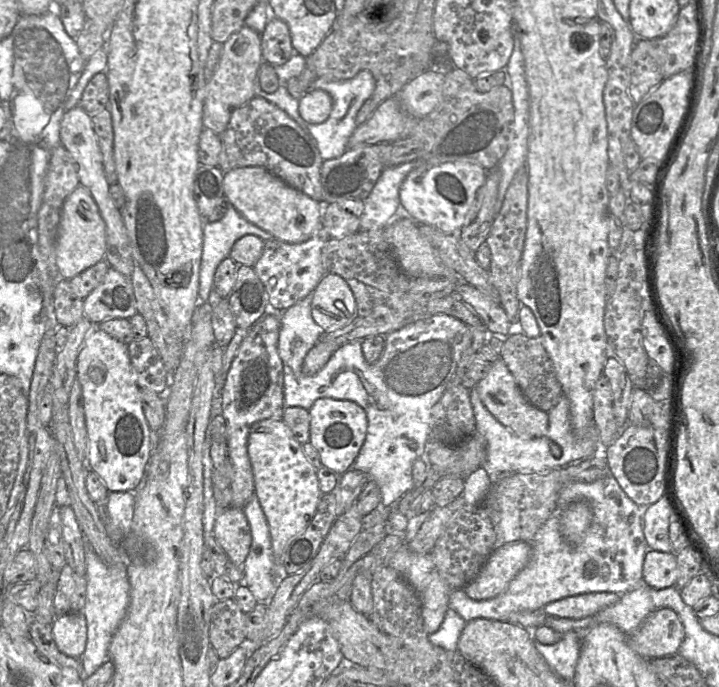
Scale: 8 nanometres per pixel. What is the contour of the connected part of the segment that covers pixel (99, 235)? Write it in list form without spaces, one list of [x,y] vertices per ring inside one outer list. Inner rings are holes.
[[[77,186],[66,198],[58,226],[56,241],[56,266],[59,278],[71,279],[99,261],[106,251],[105,224],[90,193]]]

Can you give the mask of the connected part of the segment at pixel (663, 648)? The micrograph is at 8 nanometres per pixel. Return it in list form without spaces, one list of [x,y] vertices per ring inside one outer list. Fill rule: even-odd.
[[[656,608],[636,631],[626,634],[629,646],[641,657],[664,658],[678,653],[685,629],[674,610]]]

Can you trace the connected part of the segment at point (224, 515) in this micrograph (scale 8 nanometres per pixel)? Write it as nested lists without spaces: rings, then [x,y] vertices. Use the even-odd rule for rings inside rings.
[[[228,507],[219,510],[213,535],[229,559],[243,566],[251,546],[251,532],[243,508]]]

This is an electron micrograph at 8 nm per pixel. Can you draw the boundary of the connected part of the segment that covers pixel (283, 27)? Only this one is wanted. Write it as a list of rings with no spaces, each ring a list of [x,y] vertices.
[[[271,17],[261,34],[261,47],[264,61],[273,66],[285,64],[294,53],[288,25]]]

